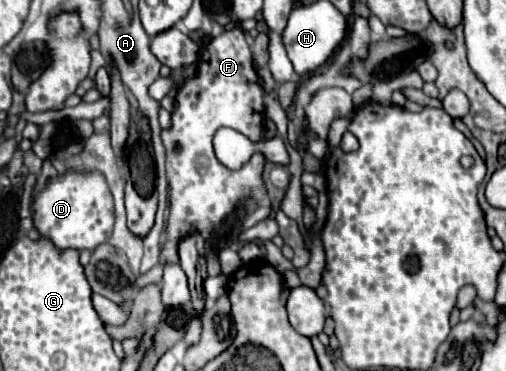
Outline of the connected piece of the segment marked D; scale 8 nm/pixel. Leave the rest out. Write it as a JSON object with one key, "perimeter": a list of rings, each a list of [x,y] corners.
{"perimeter":[[[68,172],[52,180],[30,204],[32,222],[40,236],[50,238],[58,248],[88,248],[94,250],[98,244],[106,242],[114,224],[114,204],[106,178],[100,172],[78,174]]]}

